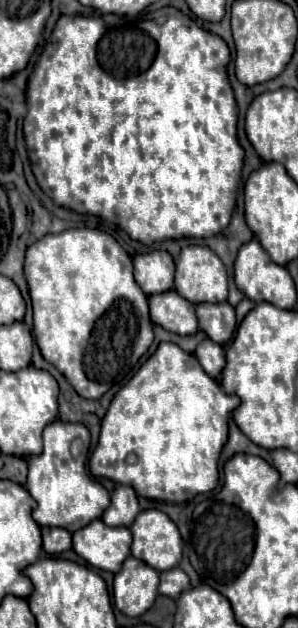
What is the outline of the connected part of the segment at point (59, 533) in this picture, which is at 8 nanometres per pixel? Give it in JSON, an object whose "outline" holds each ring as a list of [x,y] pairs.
{"outline":[[[41,528],[43,550],[47,554],[61,554],[71,548],[71,532],[65,528]]]}

